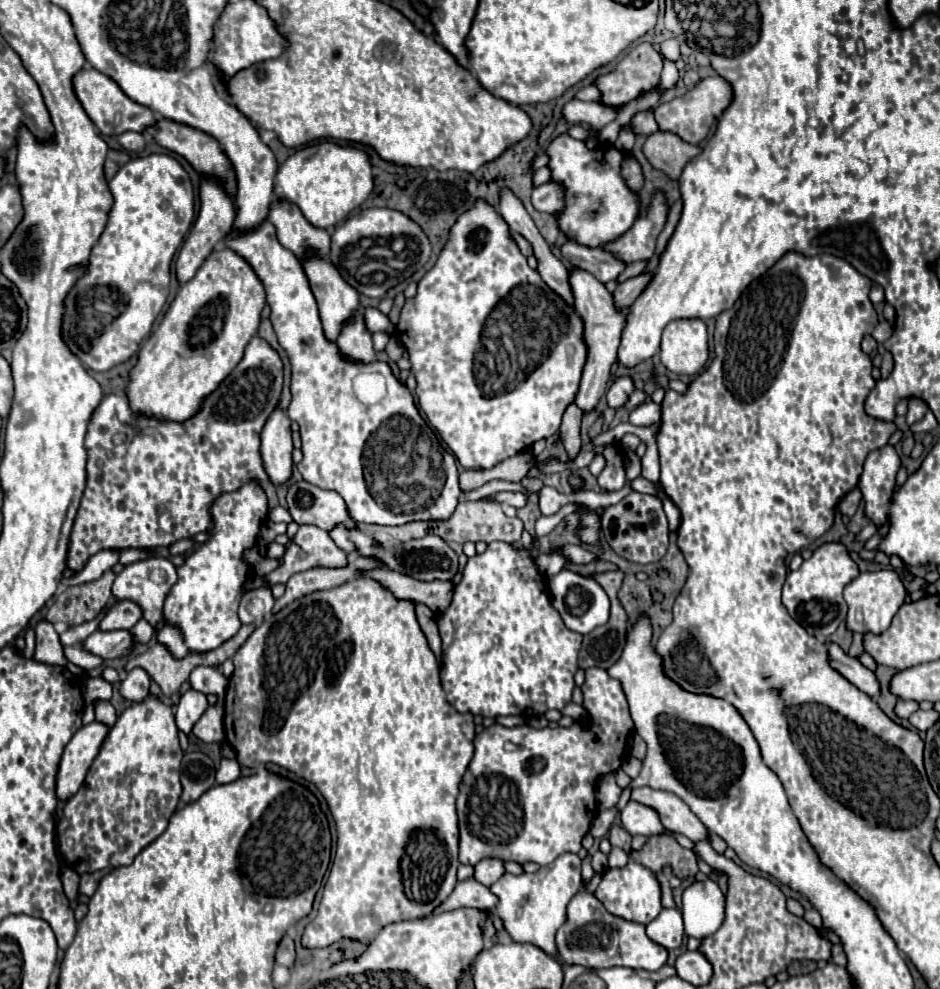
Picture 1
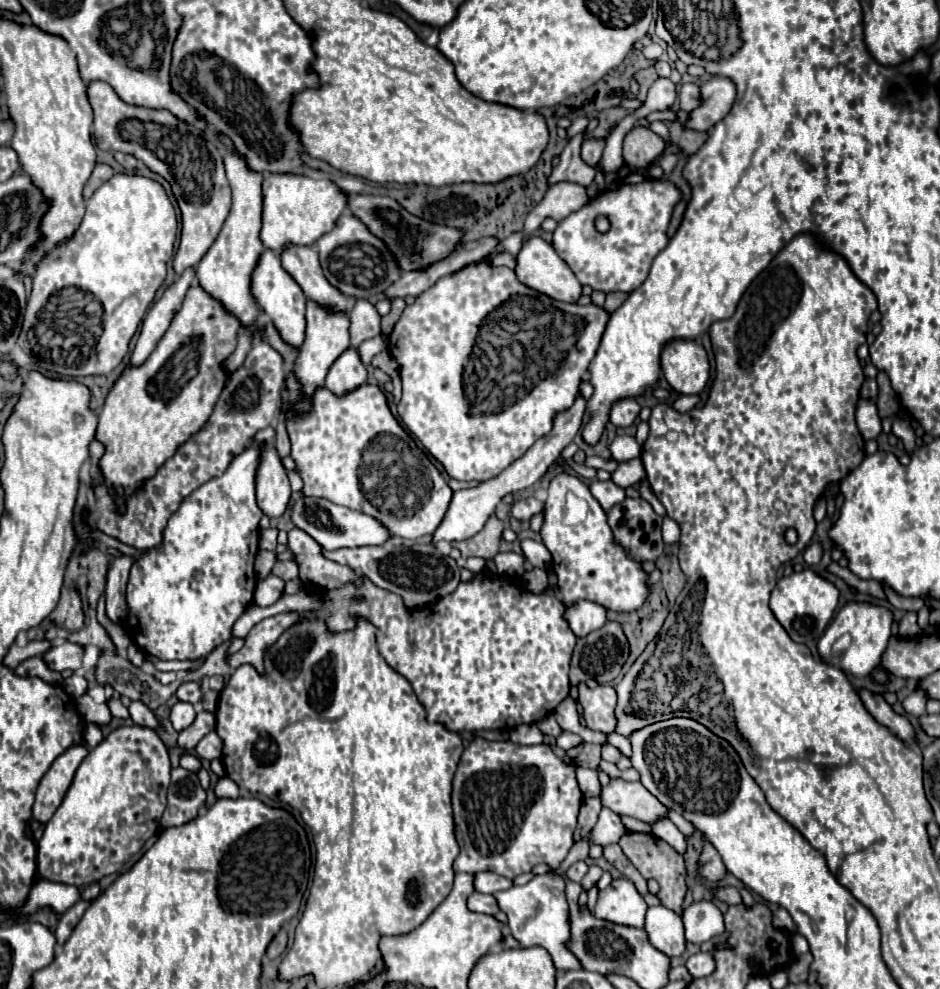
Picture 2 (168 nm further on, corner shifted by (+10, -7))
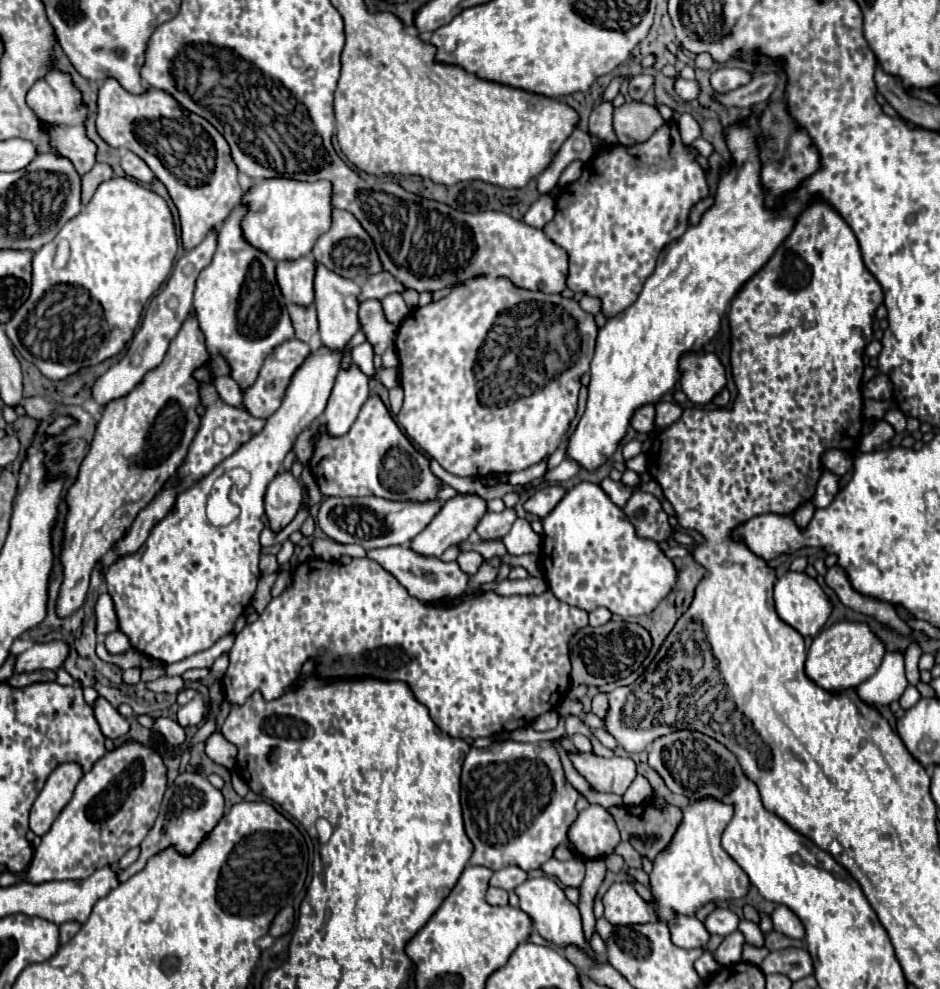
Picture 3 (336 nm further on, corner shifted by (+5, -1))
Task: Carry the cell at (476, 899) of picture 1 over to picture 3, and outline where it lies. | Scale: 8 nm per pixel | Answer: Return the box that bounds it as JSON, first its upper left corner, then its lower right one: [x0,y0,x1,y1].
[485,887,507,905]

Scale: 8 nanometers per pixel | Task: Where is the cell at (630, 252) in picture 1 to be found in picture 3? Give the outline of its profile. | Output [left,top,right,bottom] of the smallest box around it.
[543,121,709,317]

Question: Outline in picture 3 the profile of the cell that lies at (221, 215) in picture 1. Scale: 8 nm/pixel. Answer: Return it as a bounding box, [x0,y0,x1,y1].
[97,79,243,251]

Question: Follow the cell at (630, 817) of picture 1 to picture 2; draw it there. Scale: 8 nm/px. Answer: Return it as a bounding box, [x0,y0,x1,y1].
[586,807,626,847]

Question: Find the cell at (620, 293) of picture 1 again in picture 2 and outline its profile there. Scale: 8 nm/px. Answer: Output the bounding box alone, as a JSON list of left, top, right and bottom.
[388,263,608,481]

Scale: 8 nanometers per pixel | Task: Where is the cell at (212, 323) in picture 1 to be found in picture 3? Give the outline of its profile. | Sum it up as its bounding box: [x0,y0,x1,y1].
[57,309,211,617]

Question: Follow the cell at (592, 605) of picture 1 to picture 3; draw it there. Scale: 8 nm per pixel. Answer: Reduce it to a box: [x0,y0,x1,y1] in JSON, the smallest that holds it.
[589,607,611,627]

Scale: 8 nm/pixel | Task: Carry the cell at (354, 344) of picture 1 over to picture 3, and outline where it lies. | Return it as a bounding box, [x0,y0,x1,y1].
[323,363,369,437]

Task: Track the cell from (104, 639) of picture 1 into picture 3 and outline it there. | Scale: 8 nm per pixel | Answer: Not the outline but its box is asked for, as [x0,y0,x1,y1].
[15,641,69,671]

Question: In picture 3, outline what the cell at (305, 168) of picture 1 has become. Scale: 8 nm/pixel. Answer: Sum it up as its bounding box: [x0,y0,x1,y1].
[241,177,333,261]

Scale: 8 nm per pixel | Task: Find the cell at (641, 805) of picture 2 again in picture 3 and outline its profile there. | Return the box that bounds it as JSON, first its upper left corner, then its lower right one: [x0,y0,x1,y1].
[569,755,637,795]

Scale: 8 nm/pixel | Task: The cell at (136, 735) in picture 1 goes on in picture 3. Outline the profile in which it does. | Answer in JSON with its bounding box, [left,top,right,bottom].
[27,741,167,883]

